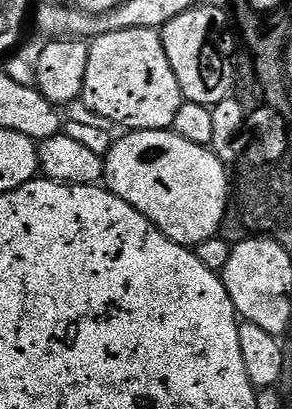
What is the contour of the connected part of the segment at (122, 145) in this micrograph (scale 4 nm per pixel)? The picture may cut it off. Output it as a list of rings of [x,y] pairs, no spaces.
[[[169,129],[166,131],[128,131],[112,148],[109,149],[108,155],[103,156],[104,160],[104,177],[103,182],[109,191],[114,192],[118,197],[122,197],[122,201],[126,201],[126,205],[130,205],[134,209],[138,209],[138,213],[142,213],[142,217],[146,217],[153,225],[162,232],[166,237],[170,237],[170,241],[181,243],[183,247],[195,248],[196,244],[206,241],[207,239],[217,238],[220,226],[224,220],[224,214],[228,208],[228,200],[230,198],[230,175],[226,172],[225,163],[216,156],[212,150],[202,145],[194,145],[194,141],[186,141],[182,137],[178,137],[176,132]]]

